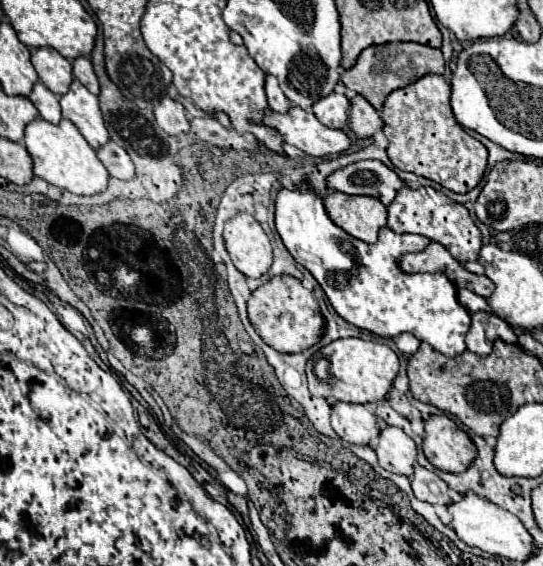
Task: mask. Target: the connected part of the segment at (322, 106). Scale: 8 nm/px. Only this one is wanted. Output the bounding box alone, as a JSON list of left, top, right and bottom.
[313,92,351,128]

